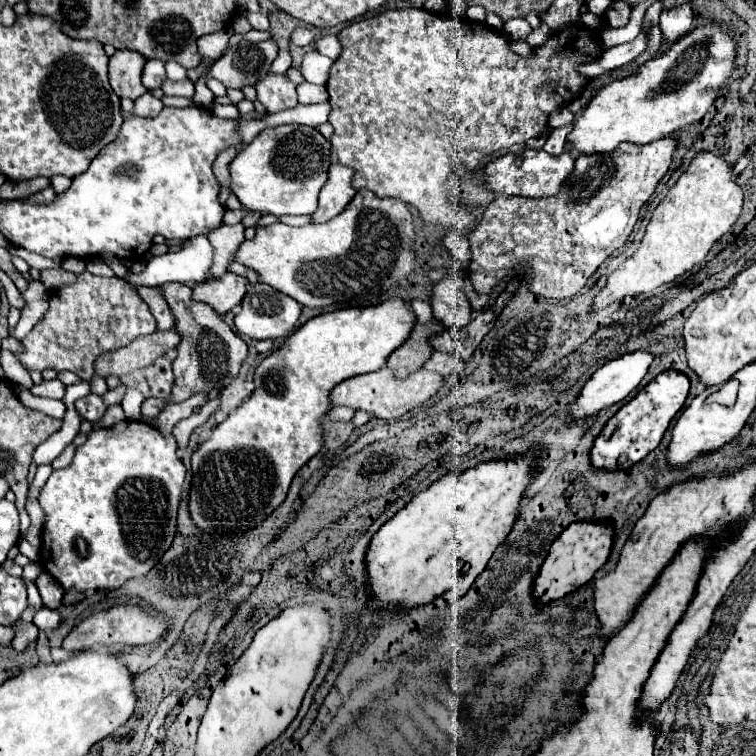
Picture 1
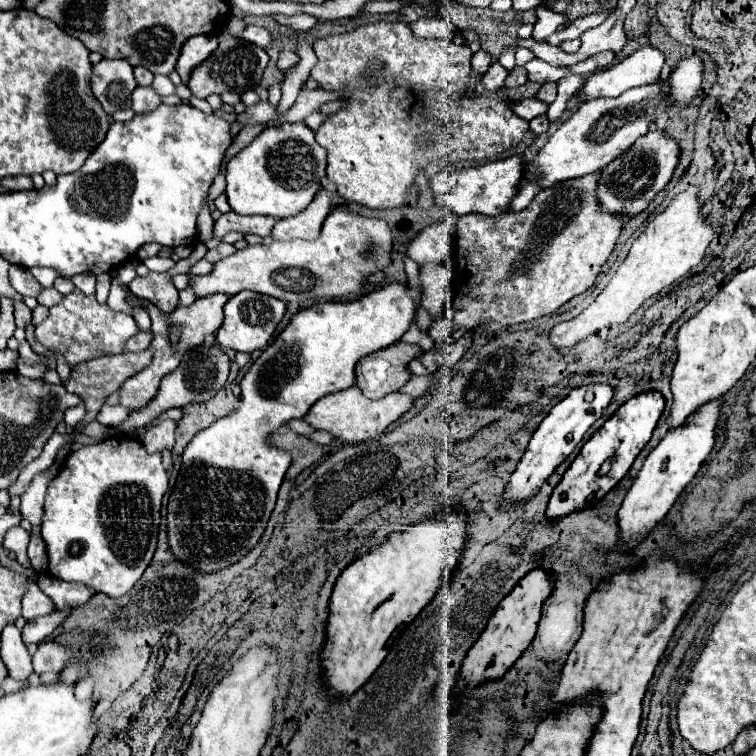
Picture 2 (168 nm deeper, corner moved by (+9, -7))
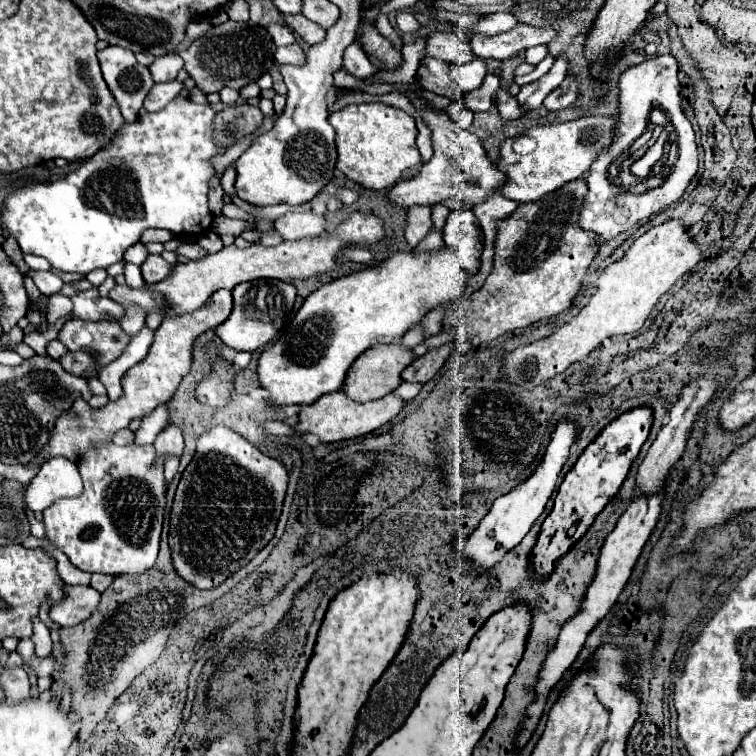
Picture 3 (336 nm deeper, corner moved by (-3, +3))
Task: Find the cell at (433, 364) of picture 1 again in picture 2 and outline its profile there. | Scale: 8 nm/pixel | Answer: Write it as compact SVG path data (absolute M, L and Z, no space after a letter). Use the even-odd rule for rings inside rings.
M428 374L428 376L412 376L412 378L404 384L402 392L418 398L418 396L422 396L422 394L428 390L430 382L432 382L432 376L430 376L430 374Z

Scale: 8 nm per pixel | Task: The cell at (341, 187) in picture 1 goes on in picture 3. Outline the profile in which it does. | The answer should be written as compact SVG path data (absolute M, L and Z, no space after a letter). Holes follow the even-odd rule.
M288 212L280 216L274 222L274 226L284 240L300 240L306 236L320 236L326 228L326 220L324 216L316 216L312 212L306 212L306 214Z

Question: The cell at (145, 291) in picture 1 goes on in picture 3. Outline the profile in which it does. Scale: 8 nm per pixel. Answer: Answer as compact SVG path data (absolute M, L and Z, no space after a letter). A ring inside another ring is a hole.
M70 318L62 326L58 340L70 350L76 352L81 348L96 358L98 368L104 368L112 360L116 360L122 350L128 346L130 338L124 334L120 324L116 321L88 321Z

